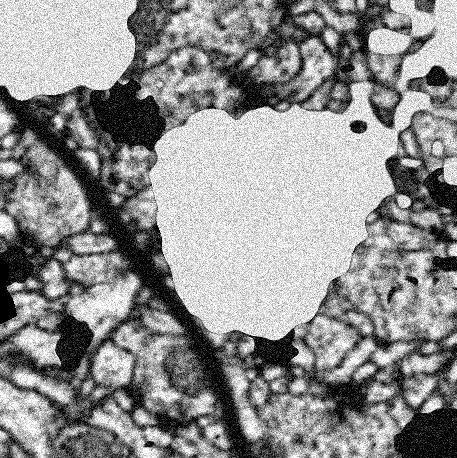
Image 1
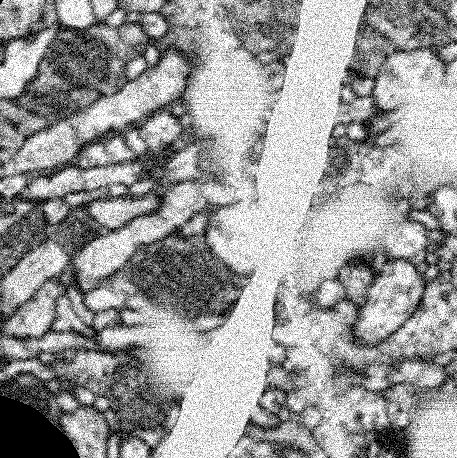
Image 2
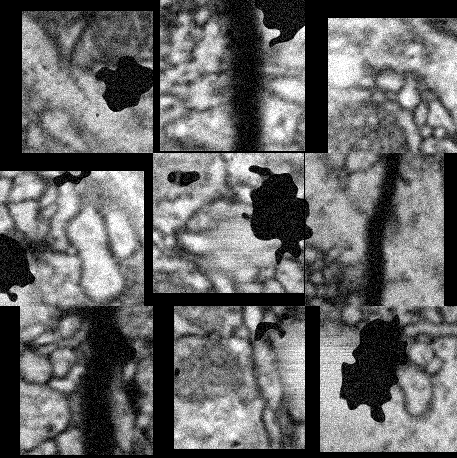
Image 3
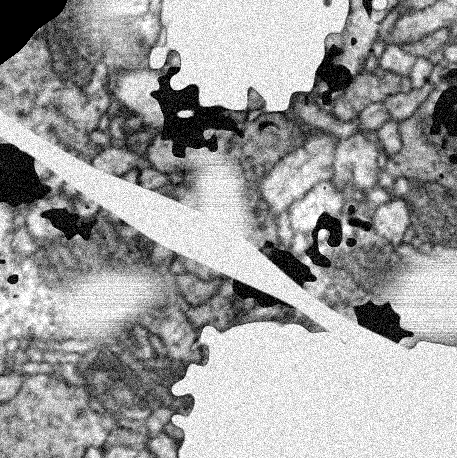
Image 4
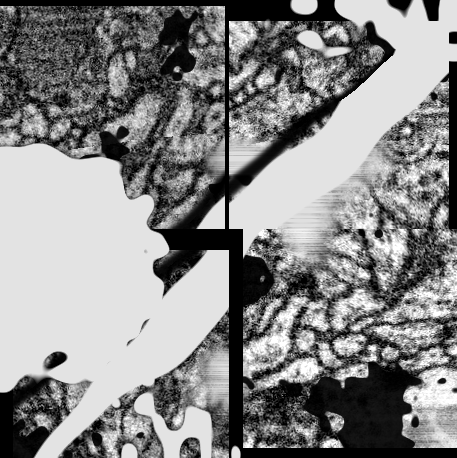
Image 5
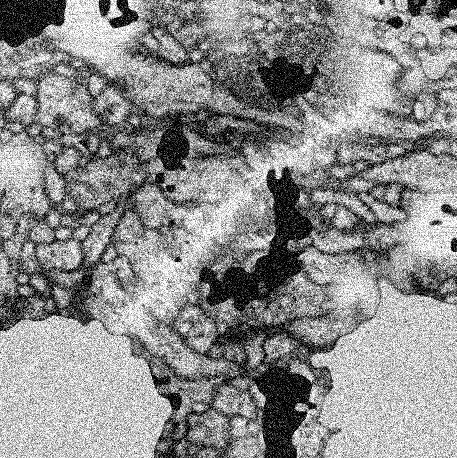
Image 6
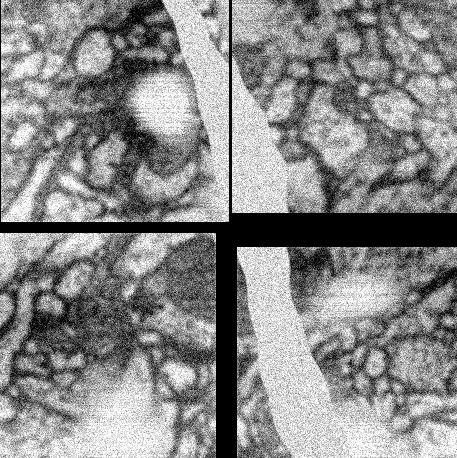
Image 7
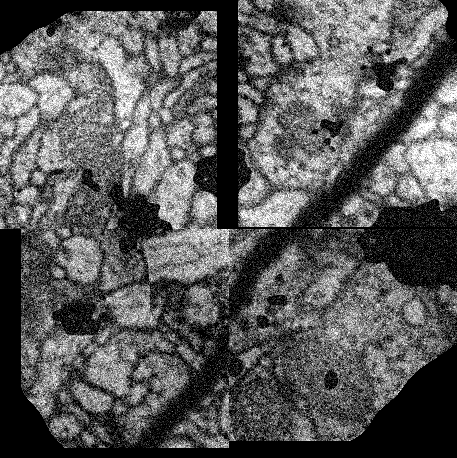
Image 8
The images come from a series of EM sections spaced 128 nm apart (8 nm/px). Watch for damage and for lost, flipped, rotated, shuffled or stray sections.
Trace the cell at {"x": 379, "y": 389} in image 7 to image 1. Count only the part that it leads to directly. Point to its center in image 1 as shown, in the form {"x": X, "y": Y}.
{"x": 313, "y": 22}

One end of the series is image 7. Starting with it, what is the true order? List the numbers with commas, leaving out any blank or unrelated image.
7, 2, 5, 6, 3, 8, 1, 4

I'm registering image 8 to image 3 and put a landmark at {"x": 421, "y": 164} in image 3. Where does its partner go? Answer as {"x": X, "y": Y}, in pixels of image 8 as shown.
{"x": 37, "y": 312}

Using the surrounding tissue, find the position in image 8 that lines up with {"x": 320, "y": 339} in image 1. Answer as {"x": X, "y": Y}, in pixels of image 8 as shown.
{"x": 250, "y": 60}

